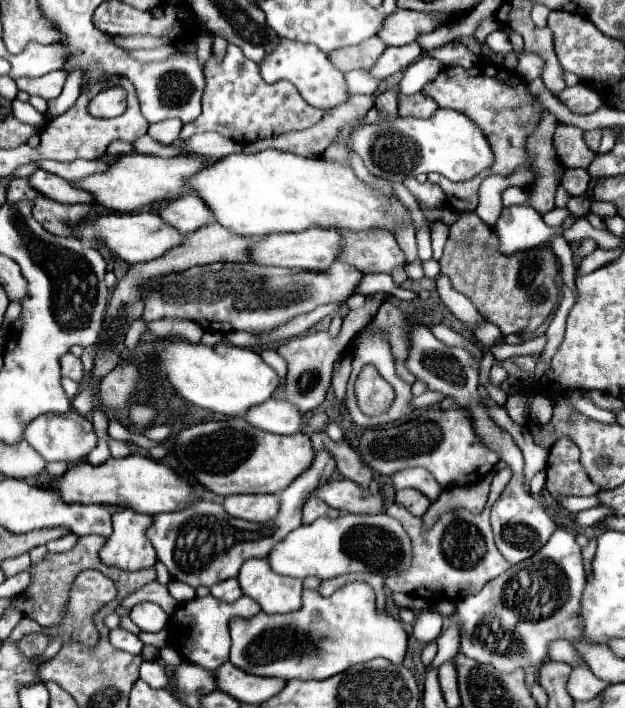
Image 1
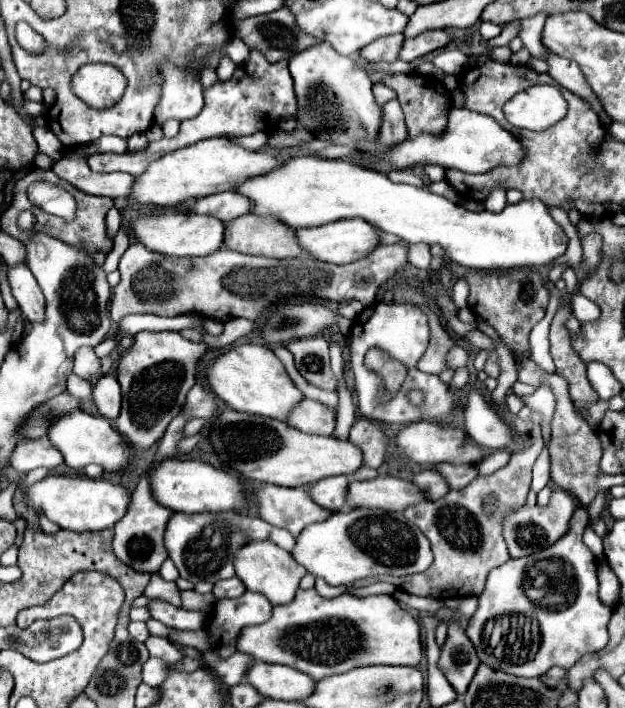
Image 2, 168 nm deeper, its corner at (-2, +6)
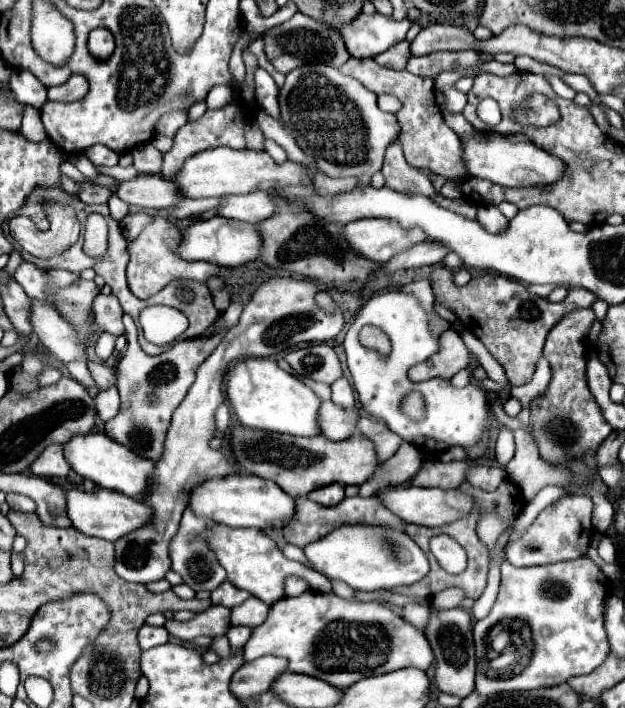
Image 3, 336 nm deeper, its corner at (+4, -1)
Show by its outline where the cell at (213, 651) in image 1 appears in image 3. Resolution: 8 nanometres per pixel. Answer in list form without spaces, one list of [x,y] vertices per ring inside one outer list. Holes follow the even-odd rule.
[[[249,597],[245,603],[241,603],[241,607],[231,609],[231,625],[233,627],[245,625],[253,629],[265,621],[267,613],[269,613],[269,605],[265,605],[257,597]]]

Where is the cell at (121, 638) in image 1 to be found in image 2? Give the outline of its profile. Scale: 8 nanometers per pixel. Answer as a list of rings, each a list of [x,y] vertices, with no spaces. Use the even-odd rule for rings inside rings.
[[[131,622],[131,624],[129,624],[129,634],[131,634],[135,640],[139,640],[139,642],[145,642],[145,640],[151,636],[145,622]]]

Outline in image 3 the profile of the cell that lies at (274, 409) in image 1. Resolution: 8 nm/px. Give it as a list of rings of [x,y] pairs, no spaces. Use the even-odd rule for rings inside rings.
[[[323,401],[319,417],[317,417],[319,435],[323,435],[331,441],[343,441],[343,439],[351,437],[353,423],[357,423],[357,419],[359,419],[357,409],[345,411],[345,409],[337,407],[333,401]]]

